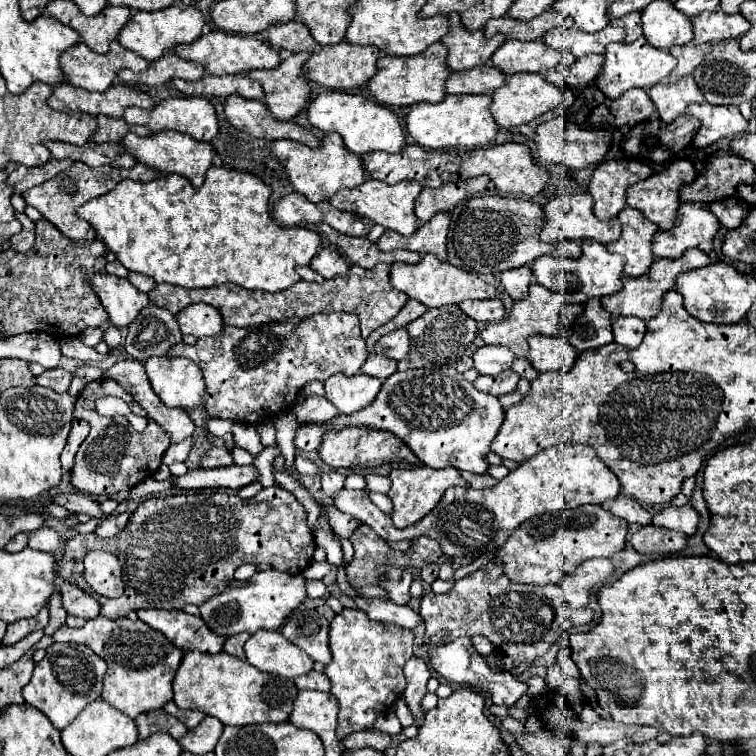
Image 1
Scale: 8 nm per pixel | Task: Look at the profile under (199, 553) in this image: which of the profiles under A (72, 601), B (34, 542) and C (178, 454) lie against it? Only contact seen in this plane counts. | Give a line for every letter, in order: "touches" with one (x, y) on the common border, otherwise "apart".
A: touches (86, 592)
B: touches (64, 546)
C: apart

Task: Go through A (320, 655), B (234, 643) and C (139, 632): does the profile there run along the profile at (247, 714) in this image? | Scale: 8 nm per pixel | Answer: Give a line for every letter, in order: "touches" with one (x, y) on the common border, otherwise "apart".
A: apart
B: touches (233, 655)
C: touches (175, 676)

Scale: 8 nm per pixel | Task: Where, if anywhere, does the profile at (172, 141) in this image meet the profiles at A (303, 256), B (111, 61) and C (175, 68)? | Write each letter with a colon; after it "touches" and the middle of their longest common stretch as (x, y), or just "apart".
A: touches (188, 179)
B: apart
C: apart

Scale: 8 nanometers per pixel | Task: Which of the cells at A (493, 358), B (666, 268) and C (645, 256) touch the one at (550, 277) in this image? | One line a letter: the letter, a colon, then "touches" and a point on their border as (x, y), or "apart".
A: apart
B: touches (616, 291)
C: touches (618, 254)

